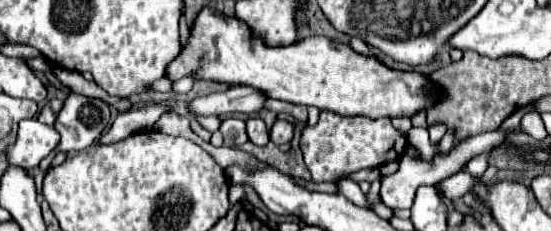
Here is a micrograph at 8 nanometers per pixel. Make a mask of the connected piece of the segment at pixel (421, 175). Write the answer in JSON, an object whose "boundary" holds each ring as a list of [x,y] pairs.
{"boundary":[[[484,132],[484,134],[478,134],[478,136],[470,136],[466,140],[460,140],[448,154],[434,154],[434,162],[428,164],[424,160],[412,160],[408,156],[402,156],[400,158],[400,168],[396,174],[390,174],[390,176],[382,176],[380,178],[380,198],[382,202],[388,206],[388,208],[410,208],[410,202],[414,200],[414,192],[420,184],[430,184],[434,186],[436,182],[442,182],[444,178],[456,174],[458,170],[462,170],[462,166],[476,154],[482,154],[486,150],[492,150],[494,146],[502,144],[506,132]]]}

